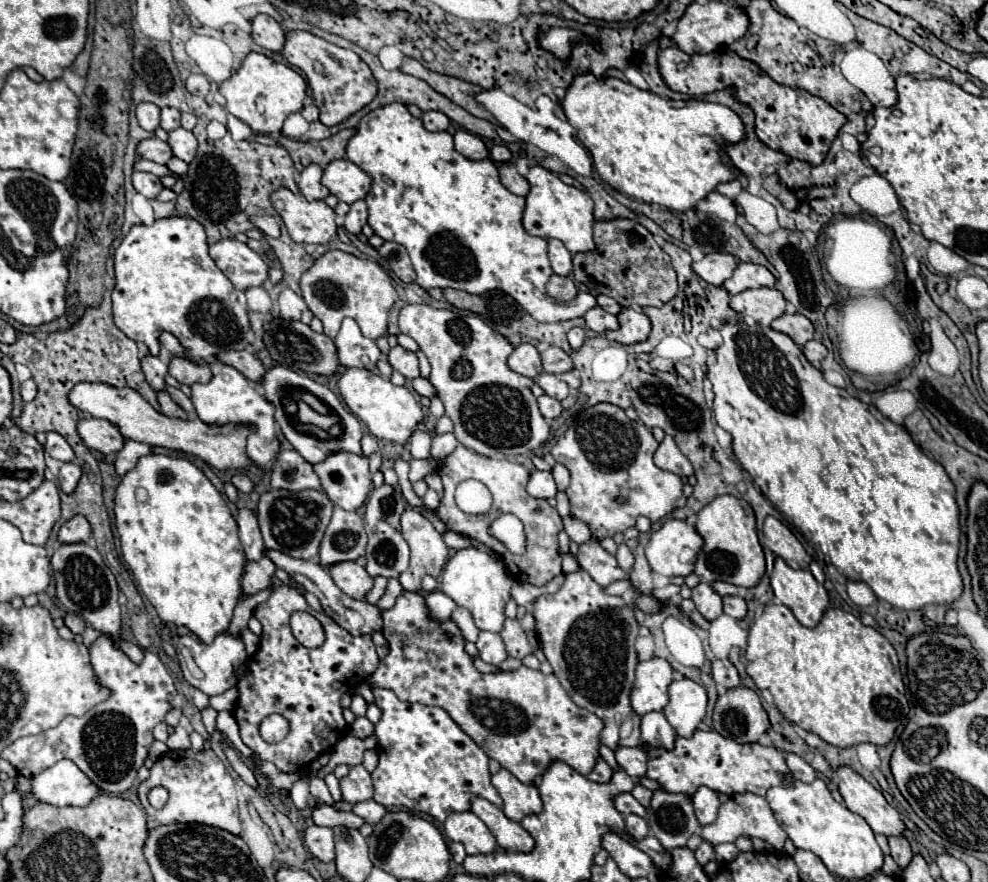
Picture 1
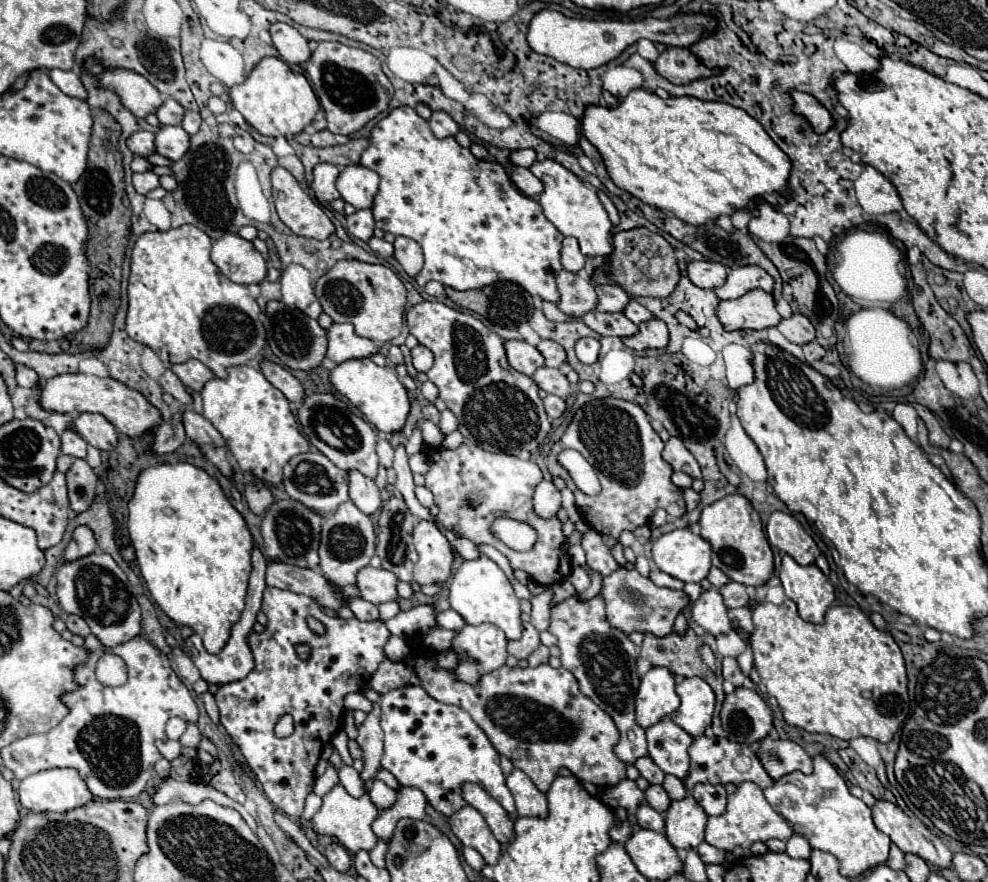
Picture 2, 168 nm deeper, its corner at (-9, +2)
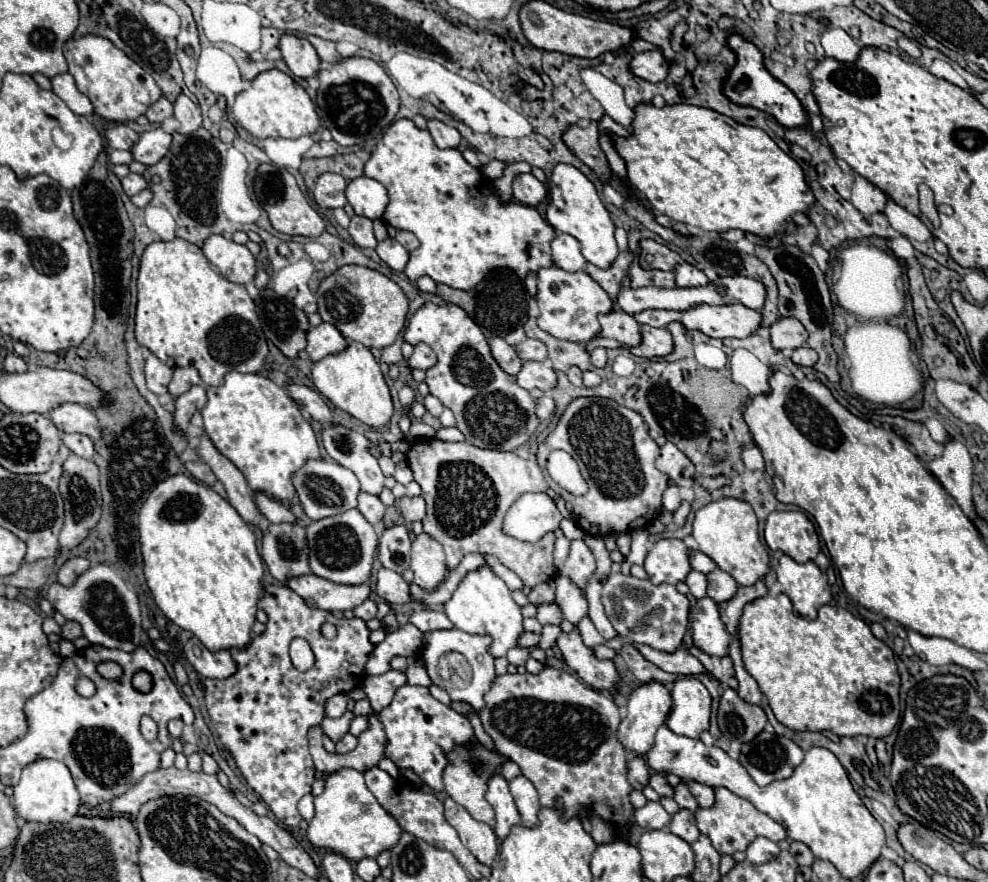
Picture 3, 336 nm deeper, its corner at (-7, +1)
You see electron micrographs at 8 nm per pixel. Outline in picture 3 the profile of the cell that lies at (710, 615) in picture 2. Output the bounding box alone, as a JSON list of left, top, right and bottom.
[690,596,730,656]

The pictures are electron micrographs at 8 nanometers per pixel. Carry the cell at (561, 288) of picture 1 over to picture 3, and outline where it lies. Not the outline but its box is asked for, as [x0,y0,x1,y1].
[538,266,614,342]

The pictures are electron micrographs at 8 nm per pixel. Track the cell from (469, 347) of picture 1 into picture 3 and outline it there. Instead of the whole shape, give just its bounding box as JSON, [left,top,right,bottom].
[404,302,538,452]

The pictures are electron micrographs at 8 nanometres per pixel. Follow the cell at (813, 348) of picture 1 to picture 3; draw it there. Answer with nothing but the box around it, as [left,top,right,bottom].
[792,346,818,366]

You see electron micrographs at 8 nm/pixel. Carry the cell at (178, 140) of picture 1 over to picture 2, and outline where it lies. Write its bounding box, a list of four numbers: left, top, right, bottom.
[156,127,190,161]

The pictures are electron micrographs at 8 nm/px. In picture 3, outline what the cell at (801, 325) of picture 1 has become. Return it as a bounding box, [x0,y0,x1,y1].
[770,318,806,350]

